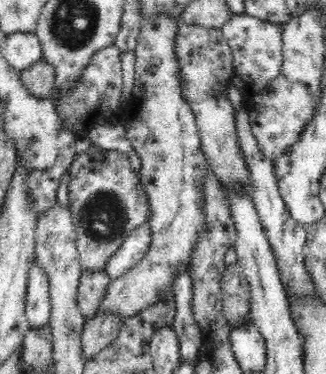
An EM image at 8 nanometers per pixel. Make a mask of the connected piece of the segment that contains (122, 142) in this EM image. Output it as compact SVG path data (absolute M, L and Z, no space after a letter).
M110 121L110 123L94 123L88 129L86 136L94 146L98 146L106 151L125 153L130 158L135 174L140 178L141 161L138 154L134 151L132 142L126 135L124 126L113 123L113 121Z

